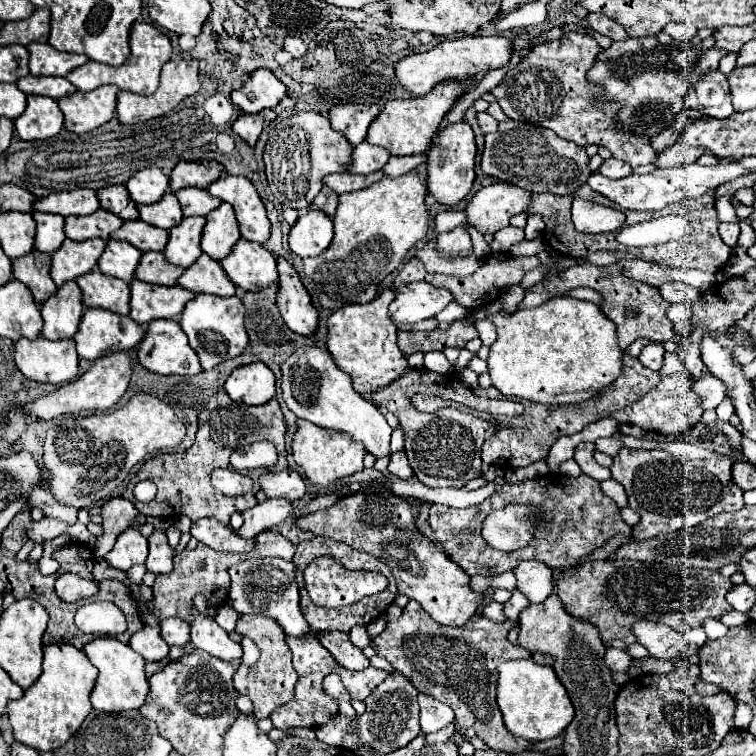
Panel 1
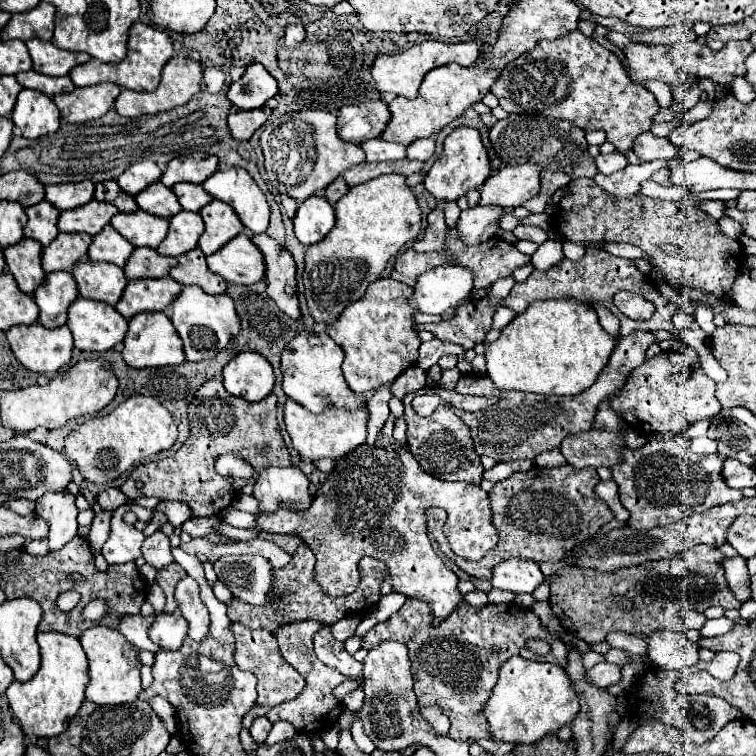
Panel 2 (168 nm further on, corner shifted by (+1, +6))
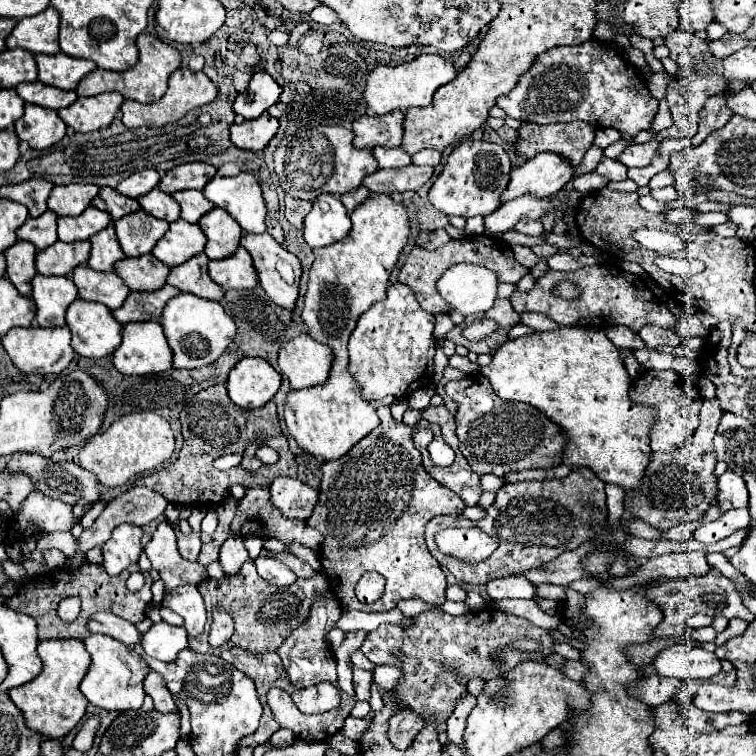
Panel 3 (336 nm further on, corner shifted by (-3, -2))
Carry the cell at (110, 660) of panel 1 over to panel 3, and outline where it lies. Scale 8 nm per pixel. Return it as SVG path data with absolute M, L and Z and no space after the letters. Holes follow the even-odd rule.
M90 635L88 639L84 639L84 645L92 657L90 669L80 683L80 691L84 693L84 697L92 705L96 705L100 709L108 709L108 711L140 709L142 699L146 695L142 689L142 681L150 671L146 661L136 651L132 651L130 647L122 645L120 641L116 641L108 635Z

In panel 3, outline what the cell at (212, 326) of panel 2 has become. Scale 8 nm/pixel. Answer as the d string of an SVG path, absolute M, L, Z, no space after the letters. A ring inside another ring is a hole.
M180 293L172 297L160 317L160 325L164 327L166 341L172 349L172 367L174 369L194 369L208 363L214 363L218 355L224 353L226 345L234 339L236 325L226 315L220 303L200 299L190 293Z

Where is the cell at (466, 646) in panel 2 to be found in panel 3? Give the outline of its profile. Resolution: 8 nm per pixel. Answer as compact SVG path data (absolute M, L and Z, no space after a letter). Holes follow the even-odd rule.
M440 609L424 611L414 617L414 625L410 629L398 629L398 625L380 625L374 633L368 633L362 653L376 665L390 663L390 653L398 651L398 665L404 671L396 685L396 697L402 705L414 711L420 717L432 715L438 723L438 731L446 729L446 719L454 711L456 699L466 693L466 685L470 679L492 679L504 675L514 669L518 663L544 657L546 653L554 653L554 639L548 631L532 625L530 621L498 611L498 609L482 609L470 611L460 617L452 617ZM518 639L534 639L542 645L540 651L518 651L518 649L502 649ZM498 653L498 665L494 665L492 655Z

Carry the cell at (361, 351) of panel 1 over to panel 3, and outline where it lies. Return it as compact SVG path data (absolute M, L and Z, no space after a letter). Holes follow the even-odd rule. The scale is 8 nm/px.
M394 283L388 287L386 301L370 307L360 319L350 337L348 351L350 351L350 371L362 387L362 397L366 401L378 401L388 395L392 397L410 397L416 389L428 387L434 377L434 315L426 313L416 297L414 291L404 283Z

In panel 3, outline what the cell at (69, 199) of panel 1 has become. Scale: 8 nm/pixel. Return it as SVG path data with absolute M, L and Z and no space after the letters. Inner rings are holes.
M62 185L54 187L52 195L48 197L48 209L56 215L64 217L78 217L86 207L90 207L90 201L98 195L98 185Z

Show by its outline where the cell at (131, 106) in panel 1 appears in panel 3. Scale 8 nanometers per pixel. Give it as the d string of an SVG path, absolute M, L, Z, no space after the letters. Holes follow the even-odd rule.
M180 67L180 69L176 69L170 75L170 79L168 79L168 91L166 91L166 95L160 101L146 103L146 105L138 103L138 101L124 101L122 107L120 107L120 111L122 111L122 123L128 129L138 129L142 125L146 125L146 127L162 127L166 123L174 123L174 121L182 119L188 111L214 101L216 95L218 95L218 87L202 71L194 73L188 67Z

